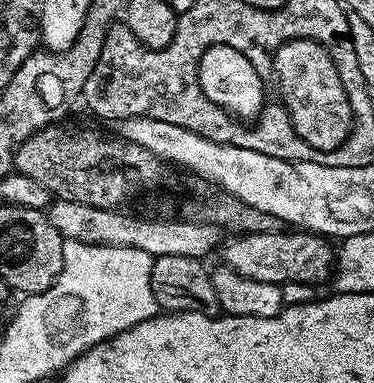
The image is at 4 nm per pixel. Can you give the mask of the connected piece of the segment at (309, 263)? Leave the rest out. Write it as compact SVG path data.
M272 229L270 231L253 231L240 234L237 238L229 238L222 244L222 266L232 267L241 277L249 277L253 281L269 281L280 285L287 283L319 283L322 279L330 280L333 275L333 264L337 258L336 252L331 251L332 244L322 235L313 235L310 231L298 229Z

